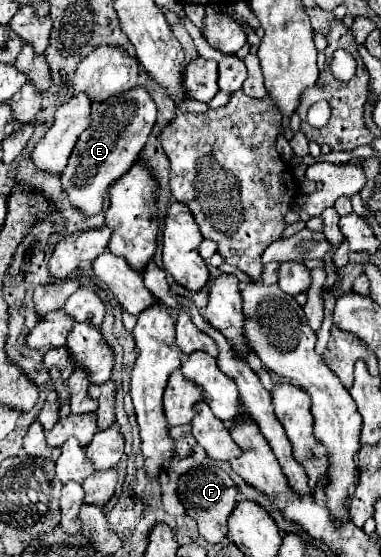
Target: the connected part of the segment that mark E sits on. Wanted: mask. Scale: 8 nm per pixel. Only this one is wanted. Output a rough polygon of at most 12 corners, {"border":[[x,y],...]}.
{"border":[[144,87],[96,105],[60,175],[84,217],[138,161],[156,121]]}

